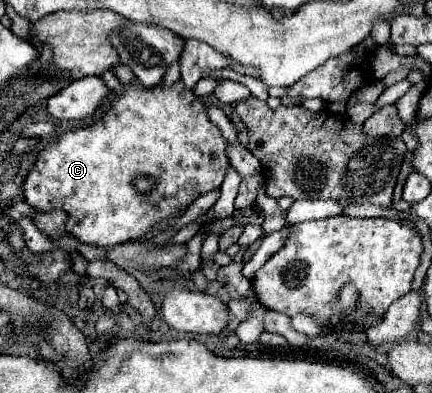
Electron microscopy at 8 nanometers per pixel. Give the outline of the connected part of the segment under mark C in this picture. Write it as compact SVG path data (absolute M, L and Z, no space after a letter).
M183 82L153 88L137 88L131 84L111 102L101 118L67 130L59 140L39 152L35 168L23 186L25 202L39 212L65 210L69 214L67 230L79 242L101 248L123 244L173 218L179 208L189 206L197 196L217 190L229 164L225 150L227 140L221 136L219 126L207 118L203 102L195 98Z

